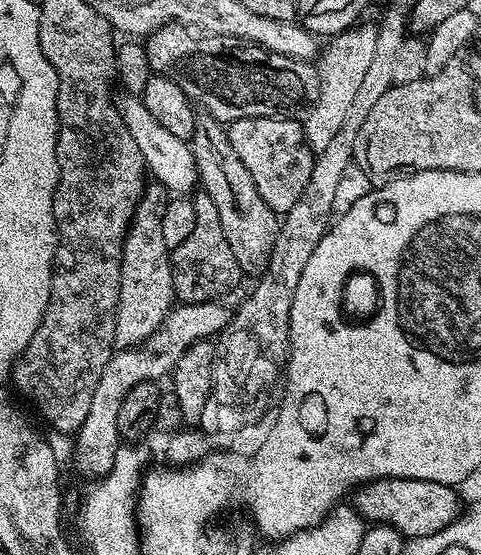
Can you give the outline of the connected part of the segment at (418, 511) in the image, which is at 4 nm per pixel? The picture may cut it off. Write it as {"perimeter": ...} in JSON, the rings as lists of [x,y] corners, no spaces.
{"perimeter":[[[381,478],[362,484],[354,492],[355,512],[373,525],[393,527],[403,537],[429,536],[452,523],[460,514],[461,504],[450,484],[417,478]]]}

